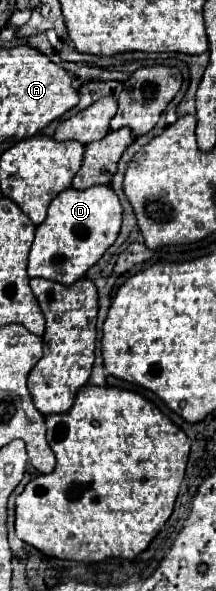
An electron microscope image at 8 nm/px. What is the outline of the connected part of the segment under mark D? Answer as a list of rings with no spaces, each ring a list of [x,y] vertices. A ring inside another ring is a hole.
[[[110,185],[90,189],[64,189],[48,207],[48,217],[36,227],[36,237],[28,255],[28,275],[72,285],[104,255],[116,241],[122,225],[122,207]]]

